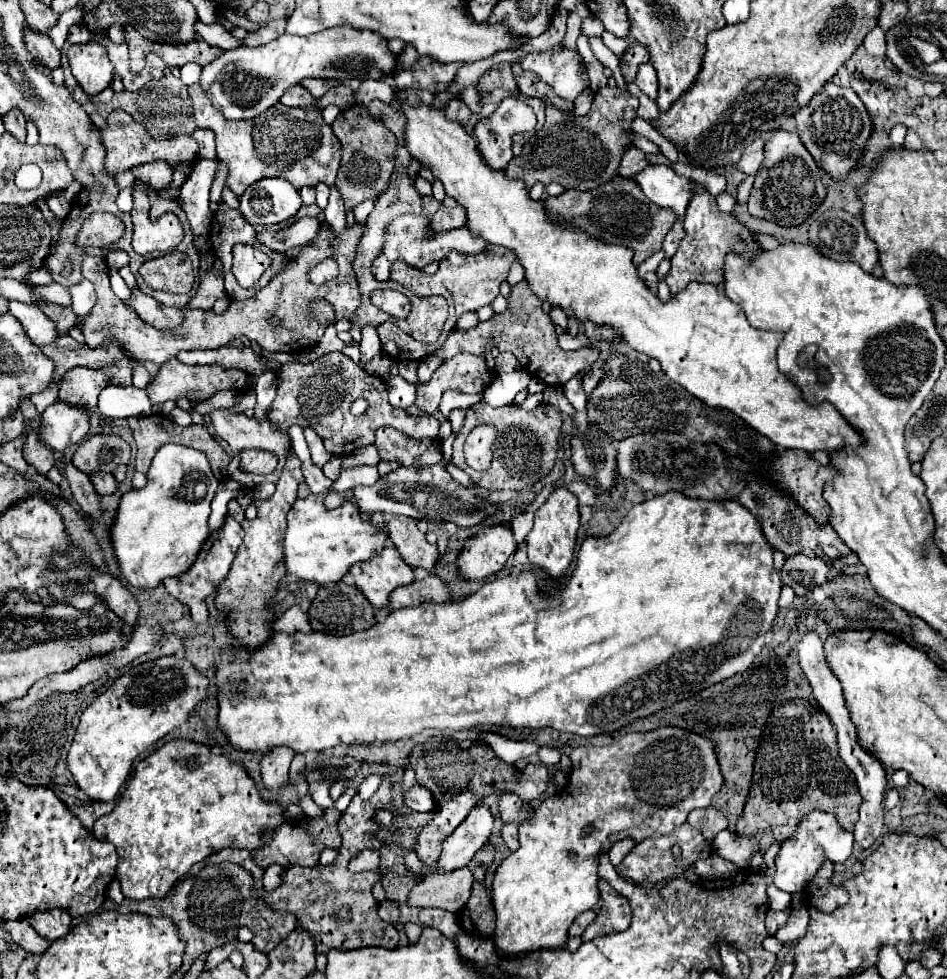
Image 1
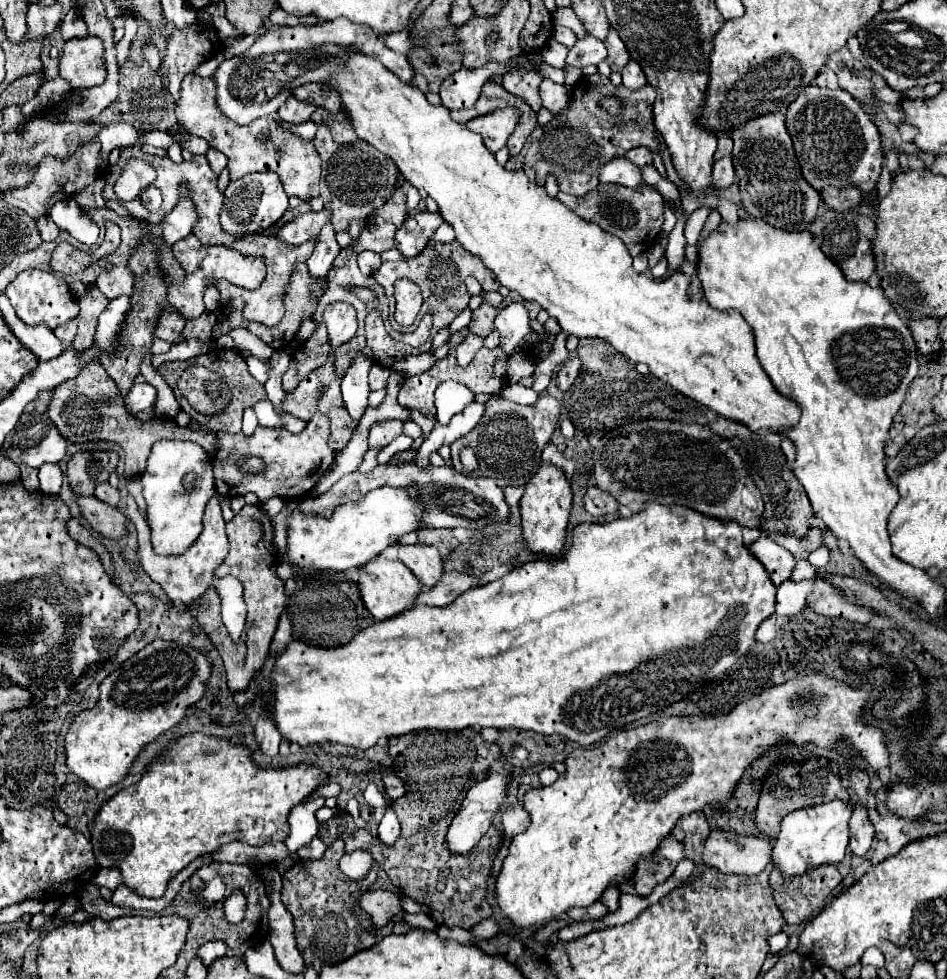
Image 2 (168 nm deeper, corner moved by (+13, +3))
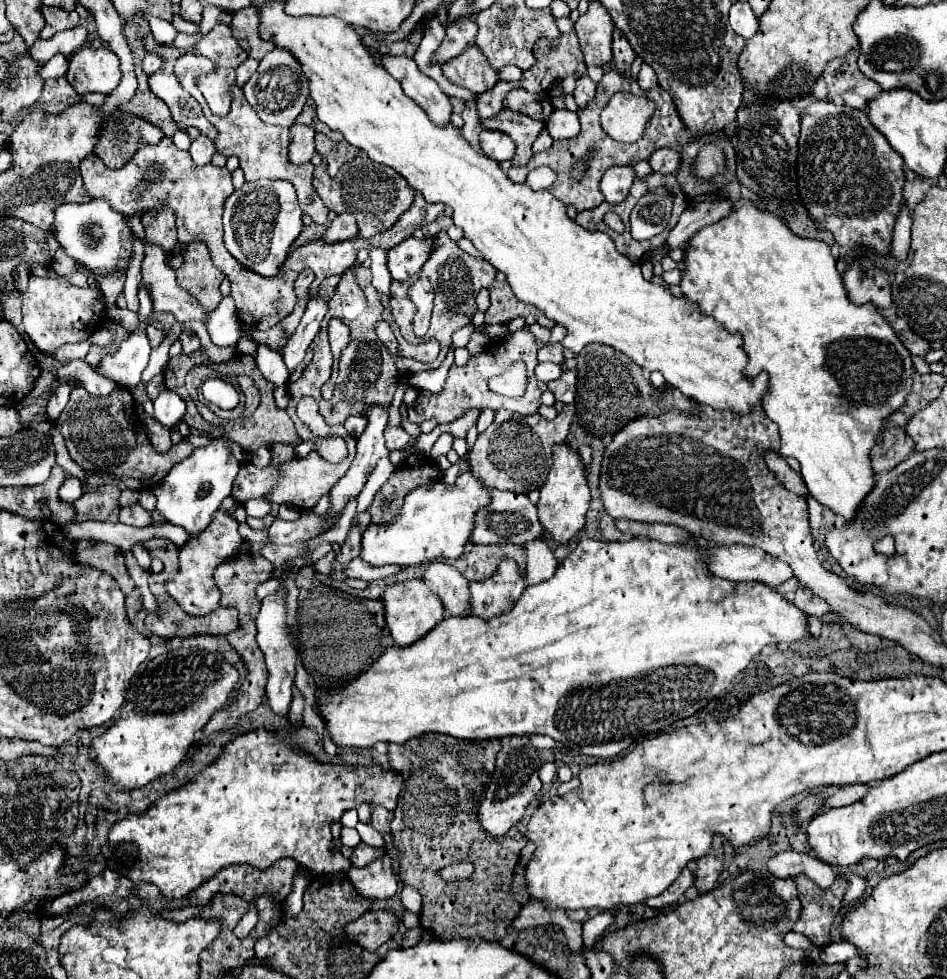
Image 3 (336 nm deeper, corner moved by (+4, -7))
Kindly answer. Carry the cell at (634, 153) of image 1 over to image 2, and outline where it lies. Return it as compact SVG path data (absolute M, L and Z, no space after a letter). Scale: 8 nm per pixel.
M634 148L634 150L628 150L628 154L624 156L626 160L634 162L636 166L646 166L646 164L652 164L652 156L650 156L650 150L648 148Z

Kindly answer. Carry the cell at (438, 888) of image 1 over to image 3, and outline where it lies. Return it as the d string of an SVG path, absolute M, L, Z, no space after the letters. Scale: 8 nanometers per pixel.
M387 910L367 912L353 924L347 924L343 930L347 932L349 940L355 940L365 950L375 952L397 932L397 918Z

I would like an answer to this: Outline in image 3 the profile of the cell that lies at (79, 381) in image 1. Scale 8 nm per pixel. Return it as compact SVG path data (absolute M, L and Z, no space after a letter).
M73 390L71 400L57 420L57 428L65 438L71 458L89 474L111 474L119 480L139 480L143 488L153 490L163 476L179 460L191 456L193 446L187 440L181 440L177 446L171 446L167 454L155 452L143 426L139 424L133 396L129 390L115 390L111 396L91 396L85 390Z

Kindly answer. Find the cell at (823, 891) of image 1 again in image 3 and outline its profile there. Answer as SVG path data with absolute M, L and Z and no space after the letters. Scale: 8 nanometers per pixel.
M803 874L795 876L793 880L797 884L799 900L803 906L801 916L793 926L793 932L803 934L819 948L831 944L831 926L841 910L841 900L847 890L847 882L837 880L831 888L821 890Z

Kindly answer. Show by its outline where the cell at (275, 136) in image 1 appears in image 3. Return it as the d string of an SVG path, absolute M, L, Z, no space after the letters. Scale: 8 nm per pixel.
M183 76L183 80L179 82L203 108L205 118L219 130L219 136L215 140L215 148L217 152L225 154L225 156L239 156L241 160L241 170L245 172L245 180L259 180L259 178L267 178L267 180L289 180L295 190L297 190L297 198L299 198L299 206L303 210L303 214L309 214L313 218L315 224L325 224L327 222L327 206L321 202L319 194L313 188L313 164L307 162L303 166L295 166L287 160L287 128L279 128L279 126L271 126L271 124L263 124L263 120L259 120L257 112L247 104L243 92L239 88L233 90L233 104L231 104L231 112L227 116L215 116L209 106L205 104L203 94L199 92L197 84L195 84L197 76Z

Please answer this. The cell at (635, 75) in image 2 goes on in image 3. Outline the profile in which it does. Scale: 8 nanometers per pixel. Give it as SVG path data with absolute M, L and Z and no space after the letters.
M643 64L641 66L641 72L639 72L639 78L637 78L641 90L649 90L653 86L657 86L657 76L653 72L653 68L649 64Z

